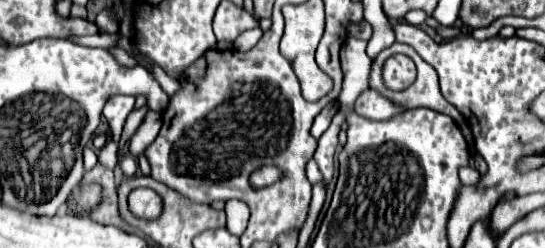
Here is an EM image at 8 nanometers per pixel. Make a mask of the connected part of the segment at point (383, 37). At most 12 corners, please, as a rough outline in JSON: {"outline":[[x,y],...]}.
{"outline":[[390,21],[372,27],[372,39],[366,53],[376,59],[378,53],[390,47],[394,29]]}

